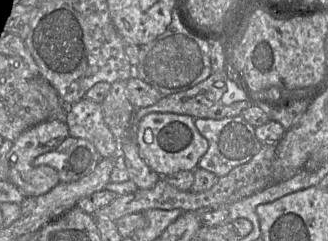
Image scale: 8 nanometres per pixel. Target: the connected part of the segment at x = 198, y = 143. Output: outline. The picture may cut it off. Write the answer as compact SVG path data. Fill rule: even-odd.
M150 113L144 116L138 125L137 143L143 160L161 177L198 167L198 162L207 152L209 143L201 135L189 115L174 113Z

